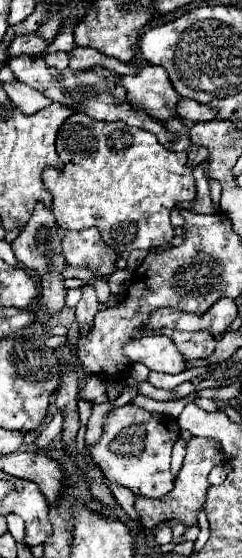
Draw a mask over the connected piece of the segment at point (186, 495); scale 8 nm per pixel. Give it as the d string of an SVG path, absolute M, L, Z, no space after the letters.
M194 437L188 441L186 447L186 459L184 465L176 477L176 487L174 491L170 491L168 495L164 495L162 499L146 499L146 497L136 497L134 501L134 509L140 515L140 521L146 529L154 529L160 523L166 521L180 521L182 525L198 525L198 511L204 505L206 499L206 491L210 487L208 483L208 473L212 471L212 467L224 463L226 457L222 453L222 447L218 445L218 441L214 439L202 439L202 437Z

